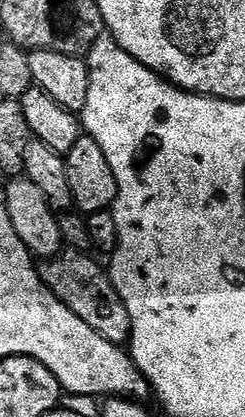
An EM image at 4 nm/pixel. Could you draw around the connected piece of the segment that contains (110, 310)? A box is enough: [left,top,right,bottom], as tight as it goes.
[40,252,130,343]

